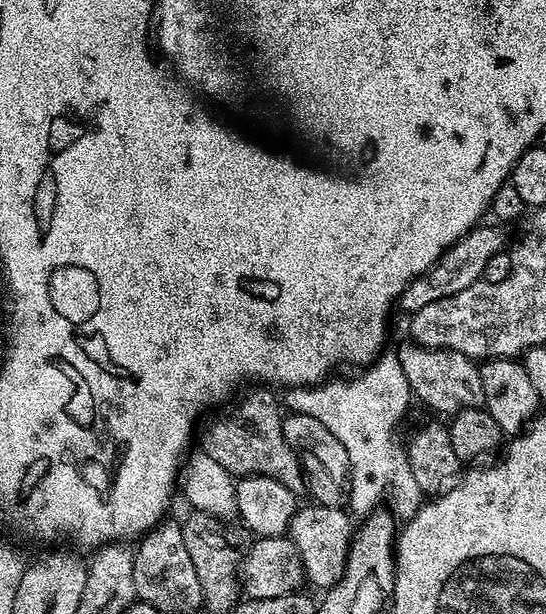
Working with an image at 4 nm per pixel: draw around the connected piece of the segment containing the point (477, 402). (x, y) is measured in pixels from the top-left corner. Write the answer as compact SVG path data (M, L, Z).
M406 340L401 347L395 350L399 364L403 364L403 376L407 376L407 384L414 399L421 398L425 406L430 406L434 410L434 415L452 416L461 410L466 410L472 406L481 406L485 401L483 394L483 380L478 363L474 359L463 356L461 352L454 350L434 350L432 346L420 346L419 343Z

